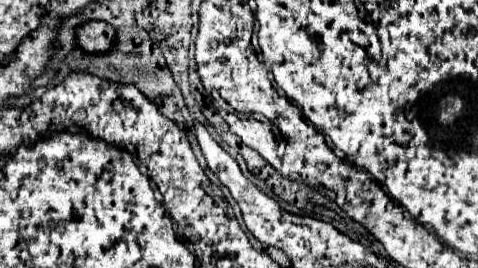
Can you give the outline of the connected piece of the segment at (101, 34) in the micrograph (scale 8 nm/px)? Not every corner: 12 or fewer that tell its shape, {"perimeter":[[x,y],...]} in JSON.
{"perimeter":[[87,22],[75,30],[85,52],[107,52],[115,30],[107,22]]}

